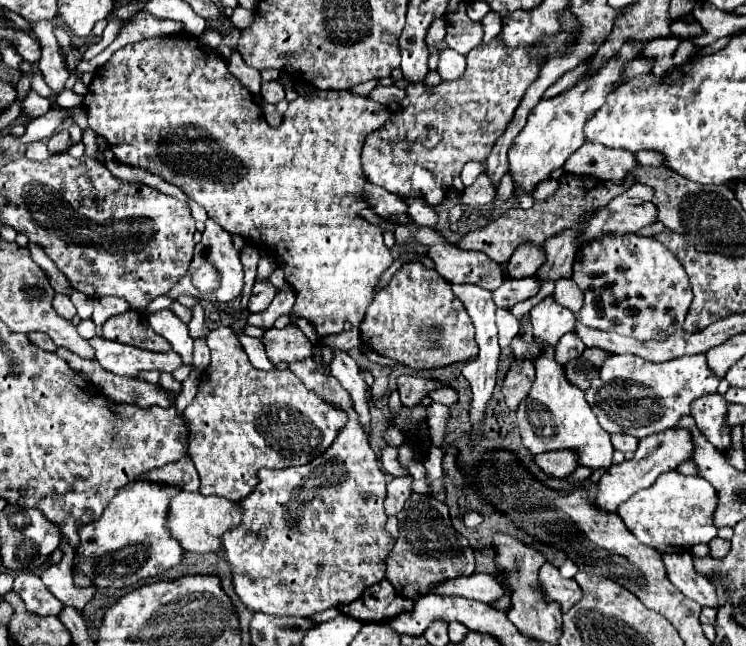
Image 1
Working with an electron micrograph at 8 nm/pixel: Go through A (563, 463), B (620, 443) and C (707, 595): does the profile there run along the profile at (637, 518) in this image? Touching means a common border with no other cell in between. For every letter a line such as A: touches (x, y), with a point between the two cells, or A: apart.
A: apart
B: apart
C: touches (675, 552)

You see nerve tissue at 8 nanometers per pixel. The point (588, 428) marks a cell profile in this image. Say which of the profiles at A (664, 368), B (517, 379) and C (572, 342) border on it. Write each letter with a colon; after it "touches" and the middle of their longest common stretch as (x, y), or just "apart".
A: touches (595, 415)
B: touches (530, 385)
C: touches (556, 359)

